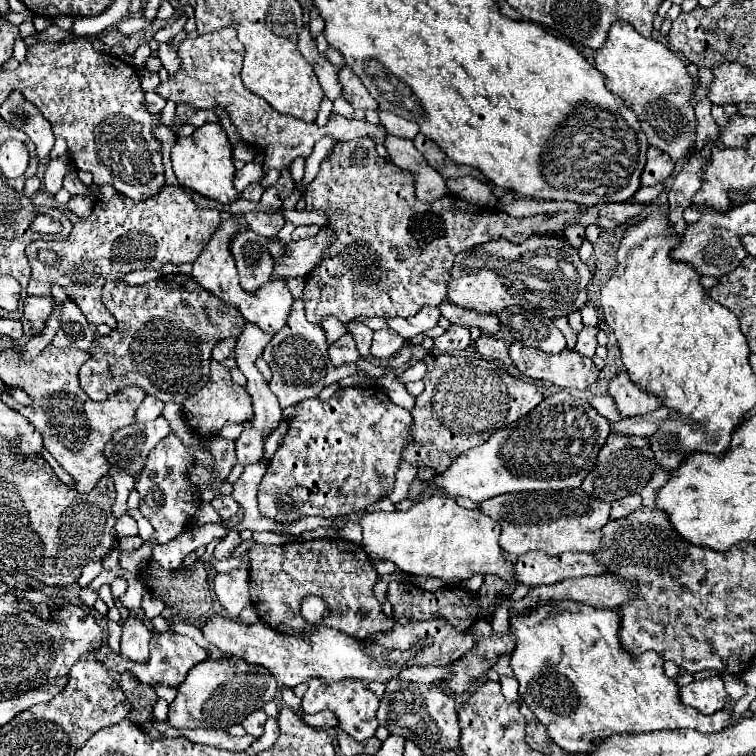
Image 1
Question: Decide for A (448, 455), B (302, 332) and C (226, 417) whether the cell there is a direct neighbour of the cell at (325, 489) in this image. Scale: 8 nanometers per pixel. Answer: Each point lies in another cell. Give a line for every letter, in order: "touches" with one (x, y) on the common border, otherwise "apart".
A: touches (408, 434)
B: touches (306, 398)
C: apart

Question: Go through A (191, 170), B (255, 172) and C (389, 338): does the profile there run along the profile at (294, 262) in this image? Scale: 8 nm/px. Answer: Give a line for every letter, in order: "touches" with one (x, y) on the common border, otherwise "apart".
A: apart
B: apart
C: apart

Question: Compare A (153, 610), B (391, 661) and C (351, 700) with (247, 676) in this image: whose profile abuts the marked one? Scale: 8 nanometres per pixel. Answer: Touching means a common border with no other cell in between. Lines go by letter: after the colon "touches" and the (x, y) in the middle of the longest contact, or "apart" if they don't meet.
A: apart
B: touches (256, 664)
C: apart

